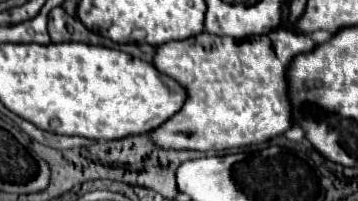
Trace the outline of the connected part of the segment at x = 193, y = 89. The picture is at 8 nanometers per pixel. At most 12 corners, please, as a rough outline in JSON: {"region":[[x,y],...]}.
{"region":[[291,30],[167,42],[187,90],[159,148],[227,150],[291,128]]}

